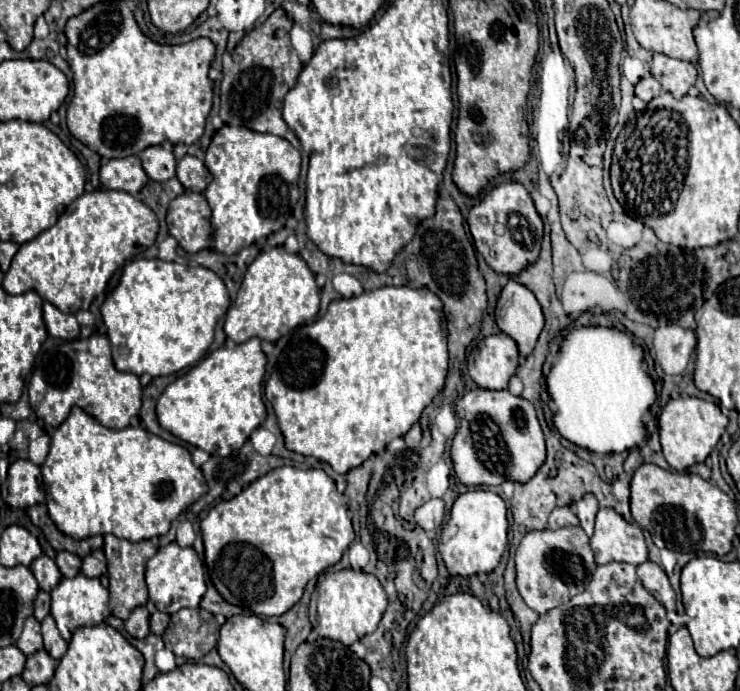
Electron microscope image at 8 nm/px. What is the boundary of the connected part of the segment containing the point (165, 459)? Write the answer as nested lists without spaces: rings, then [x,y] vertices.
[[[74,406],[70,416],[56,428],[50,454],[42,464],[42,480],[48,496],[48,512],[54,524],[72,538],[90,538],[96,534],[114,534],[130,542],[162,536],[170,530],[170,522],[208,492],[202,470],[192,464],[190,452],[160,436],[128,426],[124,430],[110,430]]]

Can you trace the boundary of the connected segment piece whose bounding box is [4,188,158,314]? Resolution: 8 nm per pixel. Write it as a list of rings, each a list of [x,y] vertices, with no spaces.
[[[101,188],[96,192],[86,192],[78,200],[74,200],[66,212],[58,218],[58,222],[38,234],[34,240],[24,242],[16,258],[12,258],[10,270],[4,274],[4,290],[8,294],[24,294],[28,290],[34,290],[42,296],[42,300],[52,302],[56,308],[68,314],[76,314],[80,308],[88,310],[92,298],[100,292],[104,292],[108,280],[112,274],[122,268],[122,264],[138,254],[142,254],[146,248],[150,248],[158,234],[158,218],[142,200],[134,198],[128,192],[122,190],[108,190]]]

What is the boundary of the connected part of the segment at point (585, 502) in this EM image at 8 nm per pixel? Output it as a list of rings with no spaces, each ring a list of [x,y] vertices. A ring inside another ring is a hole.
[[[584,494],[576,504],[576,516],[580,518],[580,526],[584,528],[584,532],[588,536],[592,536],[594,532],[594,518],[596,518],[596,512],[598,512],[598,500],[594,494]]]

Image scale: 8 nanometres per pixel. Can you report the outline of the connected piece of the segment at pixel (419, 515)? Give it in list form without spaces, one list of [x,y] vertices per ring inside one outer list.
[[[440,498],[428,500],[416,510],[414,518],[420,528],[424,528],[426,532],[434,532],[444,522],[444,502]]]

